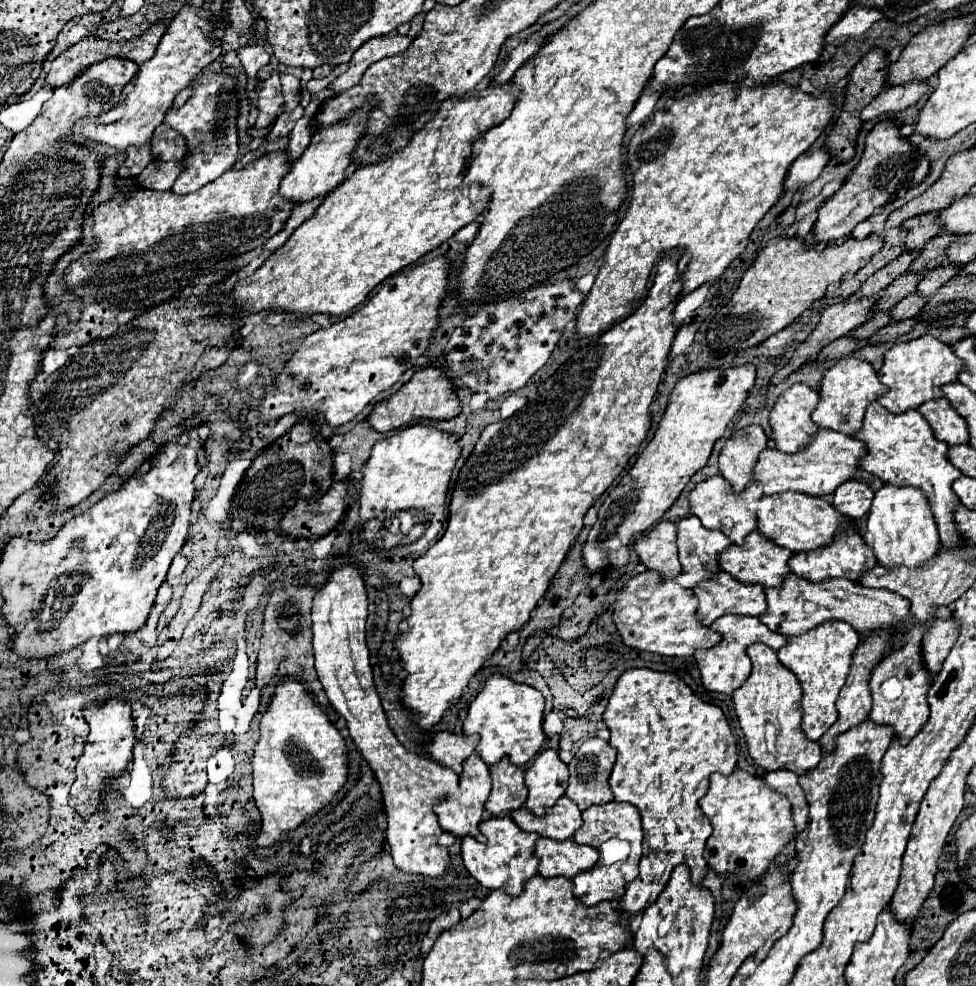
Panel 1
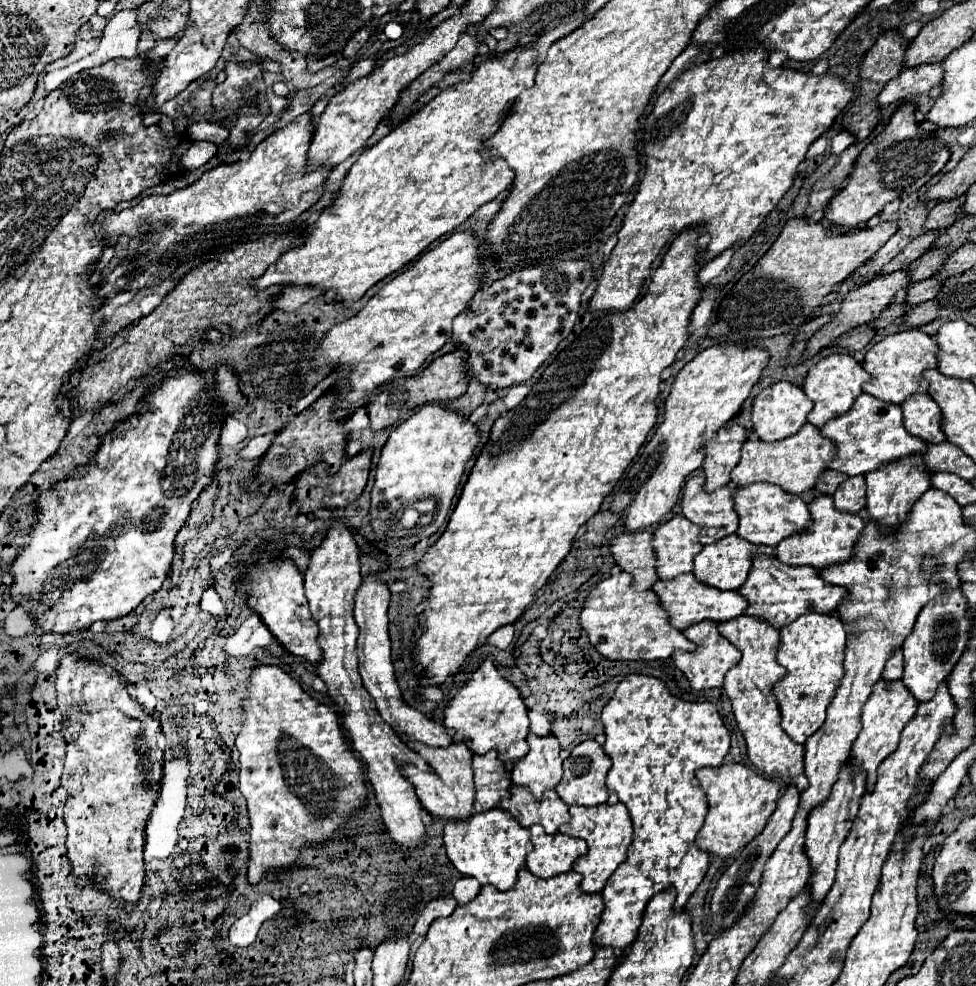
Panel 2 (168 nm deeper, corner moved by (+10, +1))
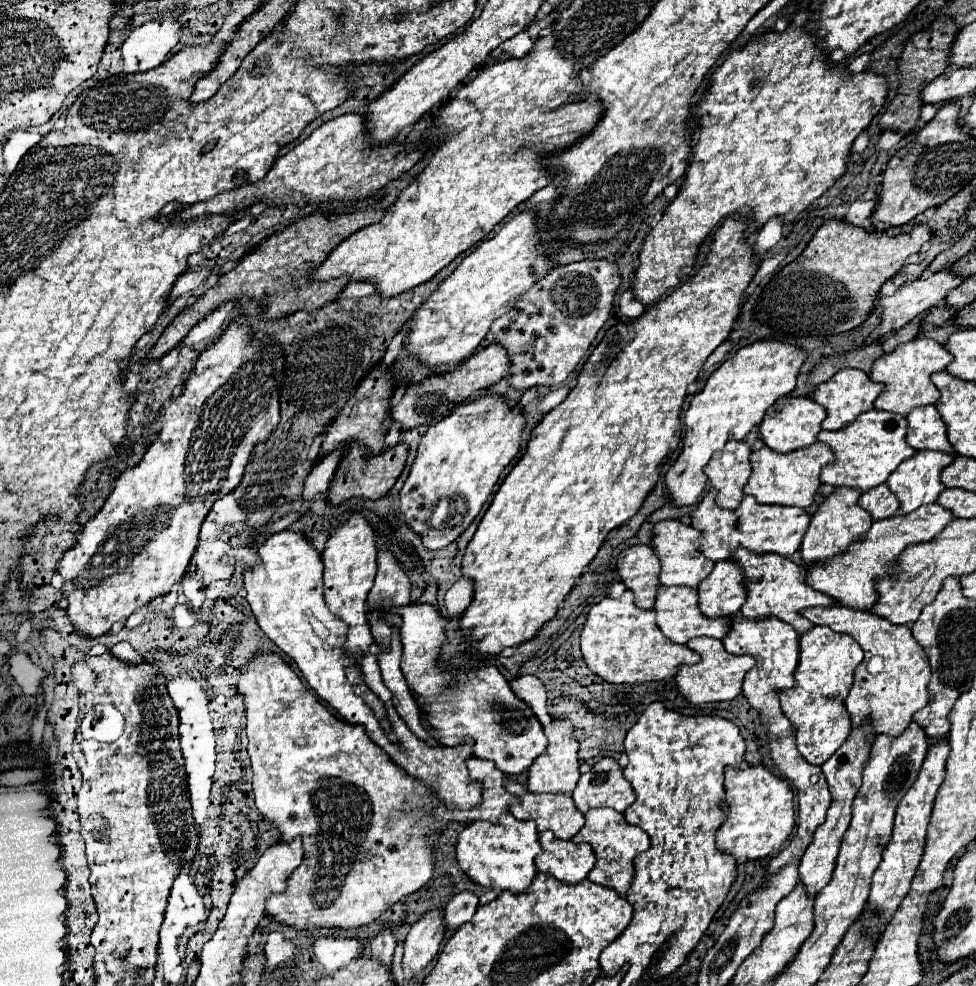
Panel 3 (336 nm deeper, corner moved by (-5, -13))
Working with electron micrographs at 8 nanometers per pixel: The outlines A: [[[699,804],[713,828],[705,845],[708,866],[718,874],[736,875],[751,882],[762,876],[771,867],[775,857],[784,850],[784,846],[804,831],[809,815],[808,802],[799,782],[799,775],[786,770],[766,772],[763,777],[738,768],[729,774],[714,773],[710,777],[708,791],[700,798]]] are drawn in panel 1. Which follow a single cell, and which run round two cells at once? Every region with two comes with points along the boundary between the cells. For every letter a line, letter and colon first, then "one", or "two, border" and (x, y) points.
A: two, border (762, 777), (788, 799), (794, 836)

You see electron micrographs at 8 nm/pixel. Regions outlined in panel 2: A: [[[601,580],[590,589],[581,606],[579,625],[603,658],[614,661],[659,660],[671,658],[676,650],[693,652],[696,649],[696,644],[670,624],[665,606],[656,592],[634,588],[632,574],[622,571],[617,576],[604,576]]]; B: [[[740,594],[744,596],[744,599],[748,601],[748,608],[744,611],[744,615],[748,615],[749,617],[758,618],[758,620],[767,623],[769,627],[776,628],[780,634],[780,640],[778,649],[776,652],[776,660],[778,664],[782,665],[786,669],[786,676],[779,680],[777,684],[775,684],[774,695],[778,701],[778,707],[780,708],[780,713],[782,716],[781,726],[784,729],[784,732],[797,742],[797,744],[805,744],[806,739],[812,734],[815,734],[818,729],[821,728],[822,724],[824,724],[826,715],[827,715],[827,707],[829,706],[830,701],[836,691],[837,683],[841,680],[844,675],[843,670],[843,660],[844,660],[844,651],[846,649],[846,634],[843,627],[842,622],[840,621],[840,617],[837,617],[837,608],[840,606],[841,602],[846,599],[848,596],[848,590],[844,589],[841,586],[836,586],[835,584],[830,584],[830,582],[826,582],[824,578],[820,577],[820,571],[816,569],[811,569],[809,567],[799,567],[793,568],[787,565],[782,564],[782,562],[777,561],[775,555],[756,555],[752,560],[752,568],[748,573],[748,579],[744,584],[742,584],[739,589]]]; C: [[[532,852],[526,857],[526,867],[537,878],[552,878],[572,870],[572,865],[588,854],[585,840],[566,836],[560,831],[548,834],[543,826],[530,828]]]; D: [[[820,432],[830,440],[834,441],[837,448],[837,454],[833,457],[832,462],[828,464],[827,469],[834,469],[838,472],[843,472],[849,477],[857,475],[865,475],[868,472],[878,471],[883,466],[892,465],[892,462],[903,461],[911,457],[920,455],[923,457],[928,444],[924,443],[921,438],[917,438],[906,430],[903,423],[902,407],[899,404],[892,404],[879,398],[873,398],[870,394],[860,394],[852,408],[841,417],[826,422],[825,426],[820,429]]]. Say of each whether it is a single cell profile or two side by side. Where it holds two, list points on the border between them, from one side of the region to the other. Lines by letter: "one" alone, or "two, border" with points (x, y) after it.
A: one
B: two, border (835, 614), (813, 611), (802, 613), (778, 630)
C: one
D: one

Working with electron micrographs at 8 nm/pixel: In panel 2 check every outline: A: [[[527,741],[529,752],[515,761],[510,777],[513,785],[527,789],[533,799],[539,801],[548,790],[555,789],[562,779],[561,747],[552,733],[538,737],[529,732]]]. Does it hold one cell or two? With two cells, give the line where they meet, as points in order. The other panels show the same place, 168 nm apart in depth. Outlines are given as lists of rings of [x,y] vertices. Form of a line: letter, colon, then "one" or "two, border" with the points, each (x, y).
A: one

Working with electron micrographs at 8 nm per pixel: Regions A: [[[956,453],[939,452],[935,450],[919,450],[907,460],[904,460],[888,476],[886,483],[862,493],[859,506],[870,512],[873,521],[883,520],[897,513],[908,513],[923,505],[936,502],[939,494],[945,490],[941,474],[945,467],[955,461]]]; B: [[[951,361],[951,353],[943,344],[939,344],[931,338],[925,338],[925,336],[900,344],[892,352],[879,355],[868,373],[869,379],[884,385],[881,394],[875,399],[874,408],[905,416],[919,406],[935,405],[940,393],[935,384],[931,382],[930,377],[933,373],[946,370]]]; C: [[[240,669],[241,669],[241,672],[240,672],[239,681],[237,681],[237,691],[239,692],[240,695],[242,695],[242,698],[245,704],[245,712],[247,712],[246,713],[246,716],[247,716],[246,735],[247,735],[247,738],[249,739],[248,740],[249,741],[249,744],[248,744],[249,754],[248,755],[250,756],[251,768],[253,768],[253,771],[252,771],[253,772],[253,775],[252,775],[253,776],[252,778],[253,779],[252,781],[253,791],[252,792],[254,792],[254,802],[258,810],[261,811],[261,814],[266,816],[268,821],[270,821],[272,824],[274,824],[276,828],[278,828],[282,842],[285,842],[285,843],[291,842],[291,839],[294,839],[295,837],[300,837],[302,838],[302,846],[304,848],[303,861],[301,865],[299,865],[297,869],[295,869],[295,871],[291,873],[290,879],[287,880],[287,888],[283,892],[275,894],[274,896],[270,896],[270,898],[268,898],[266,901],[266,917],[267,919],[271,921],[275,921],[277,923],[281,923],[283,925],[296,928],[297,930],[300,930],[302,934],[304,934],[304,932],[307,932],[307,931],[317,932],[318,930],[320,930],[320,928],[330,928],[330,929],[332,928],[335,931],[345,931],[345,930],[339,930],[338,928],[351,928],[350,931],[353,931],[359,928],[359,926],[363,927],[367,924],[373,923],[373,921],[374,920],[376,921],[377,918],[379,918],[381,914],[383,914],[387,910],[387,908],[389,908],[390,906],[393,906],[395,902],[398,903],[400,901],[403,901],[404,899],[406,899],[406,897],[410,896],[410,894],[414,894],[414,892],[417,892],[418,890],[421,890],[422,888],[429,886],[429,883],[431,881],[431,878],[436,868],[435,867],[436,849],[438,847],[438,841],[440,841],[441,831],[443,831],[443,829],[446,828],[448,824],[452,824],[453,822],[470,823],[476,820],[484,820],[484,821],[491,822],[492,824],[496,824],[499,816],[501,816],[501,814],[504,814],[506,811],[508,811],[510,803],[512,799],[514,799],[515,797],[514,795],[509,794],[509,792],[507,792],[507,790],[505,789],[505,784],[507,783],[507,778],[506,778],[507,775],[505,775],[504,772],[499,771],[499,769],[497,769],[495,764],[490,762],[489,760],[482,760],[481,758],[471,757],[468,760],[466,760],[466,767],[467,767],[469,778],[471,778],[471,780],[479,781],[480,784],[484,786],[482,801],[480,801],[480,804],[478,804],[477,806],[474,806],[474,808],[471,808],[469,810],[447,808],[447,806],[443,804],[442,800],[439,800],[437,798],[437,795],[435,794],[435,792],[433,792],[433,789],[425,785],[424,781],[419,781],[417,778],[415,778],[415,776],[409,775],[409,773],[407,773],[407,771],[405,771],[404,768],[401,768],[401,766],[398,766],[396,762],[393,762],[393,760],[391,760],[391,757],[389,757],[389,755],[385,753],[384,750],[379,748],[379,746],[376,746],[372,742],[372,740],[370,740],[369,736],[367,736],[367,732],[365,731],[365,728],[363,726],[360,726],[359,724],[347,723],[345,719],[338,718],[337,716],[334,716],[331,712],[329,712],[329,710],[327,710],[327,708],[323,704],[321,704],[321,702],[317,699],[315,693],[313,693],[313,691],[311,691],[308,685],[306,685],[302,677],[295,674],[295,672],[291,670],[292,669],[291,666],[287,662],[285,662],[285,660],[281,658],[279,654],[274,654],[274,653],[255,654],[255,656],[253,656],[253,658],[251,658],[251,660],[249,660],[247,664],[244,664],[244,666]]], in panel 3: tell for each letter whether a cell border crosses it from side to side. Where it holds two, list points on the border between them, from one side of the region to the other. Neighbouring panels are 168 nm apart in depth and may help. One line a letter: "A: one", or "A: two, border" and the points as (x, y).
A: two, border (886, 483), (886, 486), (899, 502), (898, 510), (900, 512)
B: one
C: one

